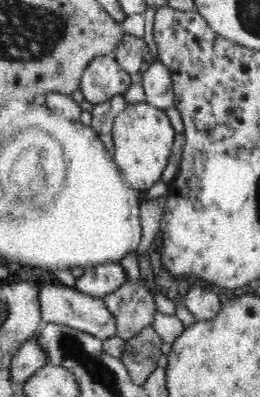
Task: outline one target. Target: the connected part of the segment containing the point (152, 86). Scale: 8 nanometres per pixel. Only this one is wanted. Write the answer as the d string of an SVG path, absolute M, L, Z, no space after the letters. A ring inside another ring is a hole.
M158 58L156 61L150 61L146 68L141 79L146 103L160 111L165 111L174 105L173 80L170 71Z

